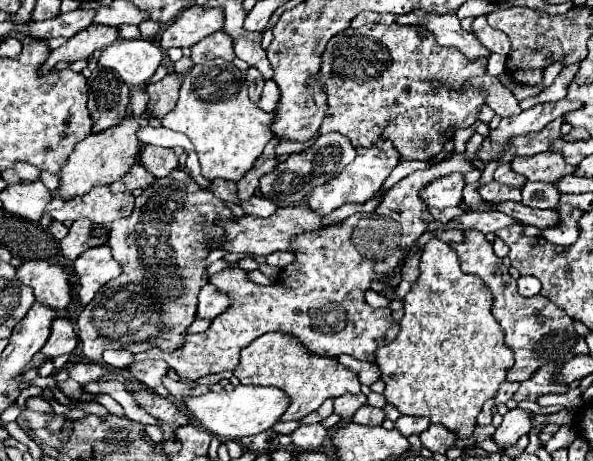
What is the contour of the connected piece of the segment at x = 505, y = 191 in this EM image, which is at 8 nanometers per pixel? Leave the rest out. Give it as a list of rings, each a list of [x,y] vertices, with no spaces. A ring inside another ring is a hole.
[[[489,182],[479,186],[479,194],[483,200],[499,204],[505,200],[513,200],[513,202],[521,202],[521,188],[511,188],[507,184],[499,184],[499,182]]]

